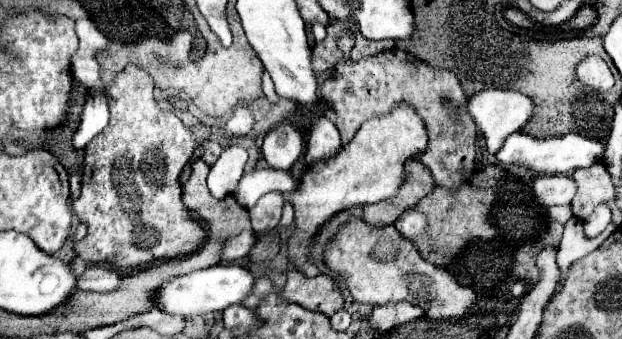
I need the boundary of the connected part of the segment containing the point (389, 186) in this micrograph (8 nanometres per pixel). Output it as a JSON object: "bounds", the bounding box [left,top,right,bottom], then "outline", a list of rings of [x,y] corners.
{"bounds":[284,103,428,277],"outline":[[[398,103],[390,113],[368,119],[354,139],[340,147],[334,159],[316,161],[308,165],[304,177],[300,179],[296,191],[284,193],[284,199],[294,207],[294,233],[288,237],[288,261],[306,277],[316,277],[320,273],[312,263],[310,247],[316,233],[340,211],[350,207],[364,207],[380,203],[396,195],[406,179],[406,163],[416,159],[428,147],[428,131],[424,121],[408,103]]]}

